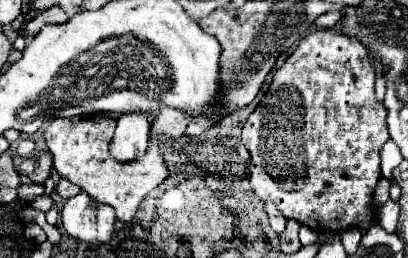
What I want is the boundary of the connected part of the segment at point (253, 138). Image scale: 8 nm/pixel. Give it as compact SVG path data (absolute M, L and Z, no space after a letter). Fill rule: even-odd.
M318 28L318 30L312 30L310 34L306 34L300 40L294 54L284 62L282 68L276 70L274 80L270 84L270 90L264 94L264 98L260 100L256 110L248 116L248 120L242 128L242 142L244 142L244 146L248 148L250 156L252 156L250 184L252 184L254 194L258 198L262 198L264 202L274 202L286 218L292 218L292 220L316 230L318 234L322 234L322 232L344 232L344 230L350 230L350 228L358 228L358 230L366 232L376 220L374 188L380 180L380 148L390 138L388 128L386 128L386 106L382 102L378 102L376 96L374 96L374 78L376 78L376 72L374 72L368 48L358 38L346 36L342 32L334 32L330 28L328 30Z

